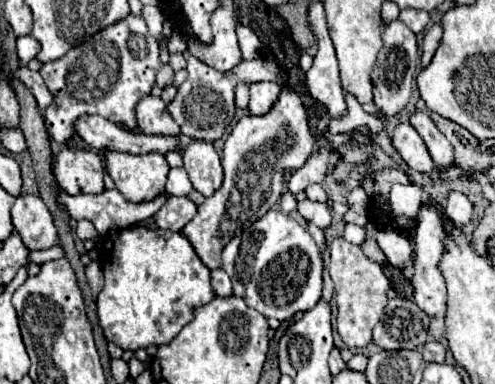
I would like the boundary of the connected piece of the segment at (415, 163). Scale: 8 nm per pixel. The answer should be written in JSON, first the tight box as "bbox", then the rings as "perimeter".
{"bbox":[392,124,434,174],"perimeter":[[[398,124],[392,134],[392,146],[402,156],[402,160],[416,172],[430,174],[434,170],[432,158],[420,134],[410,124]]]}

